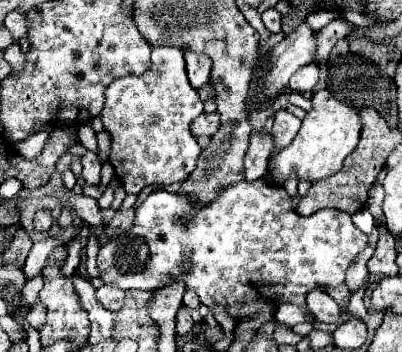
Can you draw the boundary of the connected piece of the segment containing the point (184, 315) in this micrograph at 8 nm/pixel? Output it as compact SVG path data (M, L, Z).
M183 306L179 312L177 312L177 324L175 324L175 332L185 336L189 334L193 328L193 318L191 318L191 310L187 306Z

